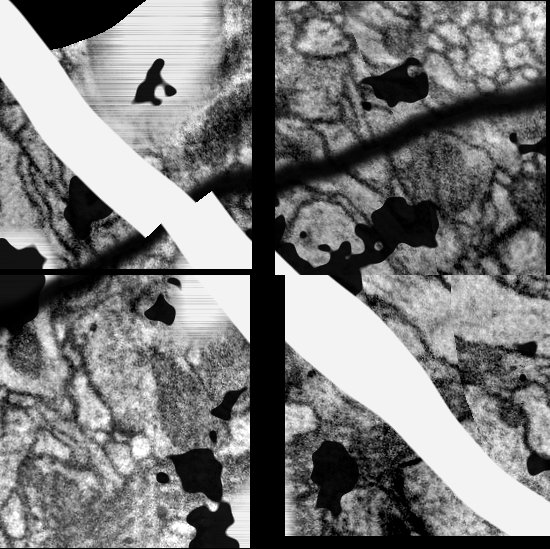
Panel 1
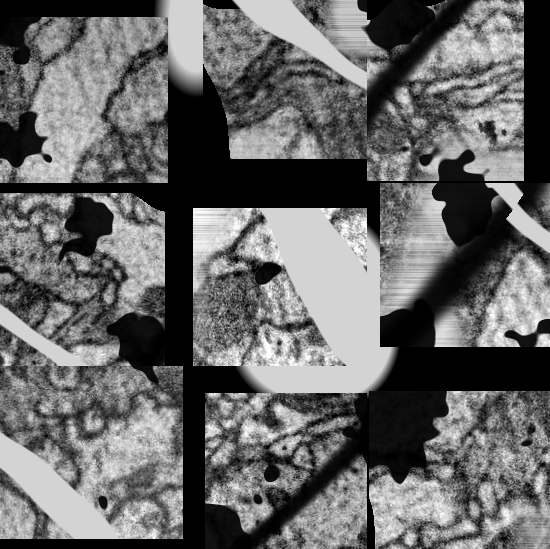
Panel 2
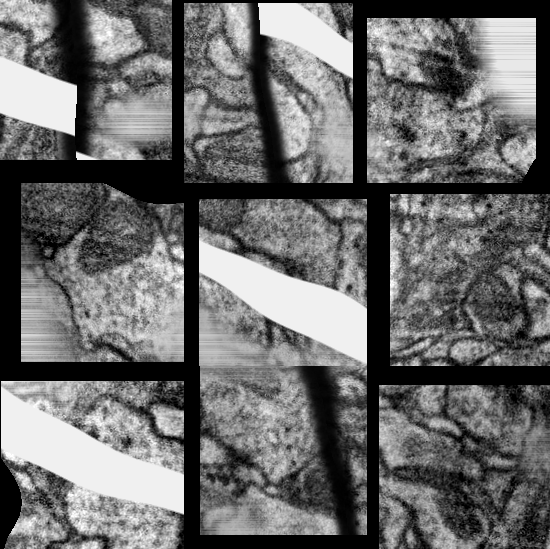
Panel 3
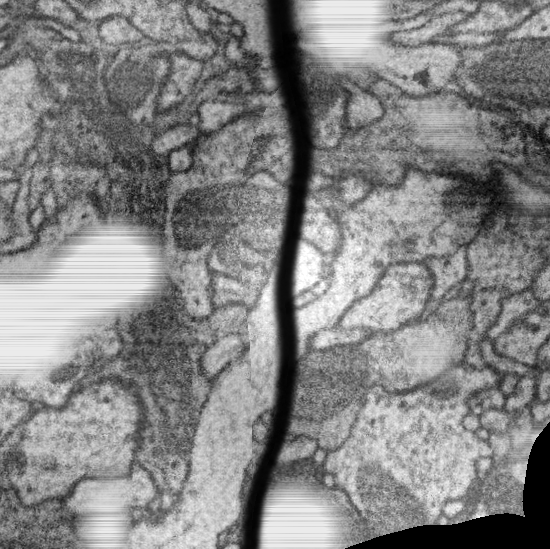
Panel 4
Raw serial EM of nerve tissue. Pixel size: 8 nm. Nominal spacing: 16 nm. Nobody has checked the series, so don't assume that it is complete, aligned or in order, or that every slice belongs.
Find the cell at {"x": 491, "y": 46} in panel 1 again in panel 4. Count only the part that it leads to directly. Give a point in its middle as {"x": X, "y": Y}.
{"x": 496, "y": 421}

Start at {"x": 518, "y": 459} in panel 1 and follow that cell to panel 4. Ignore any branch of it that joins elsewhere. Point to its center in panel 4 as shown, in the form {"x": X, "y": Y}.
{"x": 93, "y": 439}

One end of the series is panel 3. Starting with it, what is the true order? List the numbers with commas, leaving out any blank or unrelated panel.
3, 4, 2, 1

